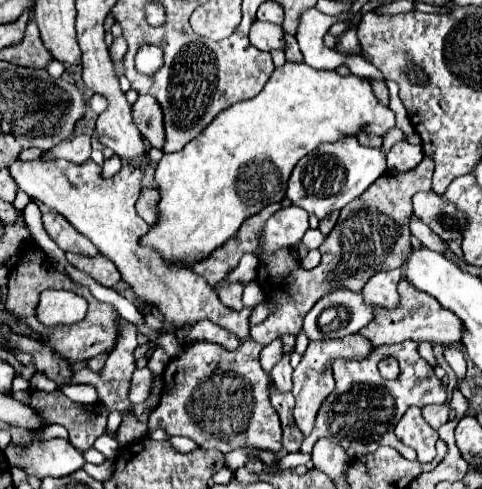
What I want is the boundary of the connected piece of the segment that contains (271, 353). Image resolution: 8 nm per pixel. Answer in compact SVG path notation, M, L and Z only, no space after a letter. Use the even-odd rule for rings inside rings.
M270 342L268 346L264 346L264 350L260 352L260 362L262 362L262 368L266 372L270 372L278 360L284 356L284 350L282 350L282 342Z

